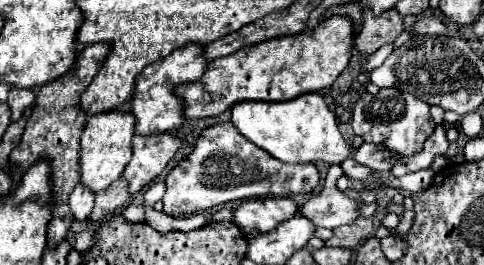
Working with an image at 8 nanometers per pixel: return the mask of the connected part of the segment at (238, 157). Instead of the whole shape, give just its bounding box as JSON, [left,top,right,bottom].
[162,122,320,216]

